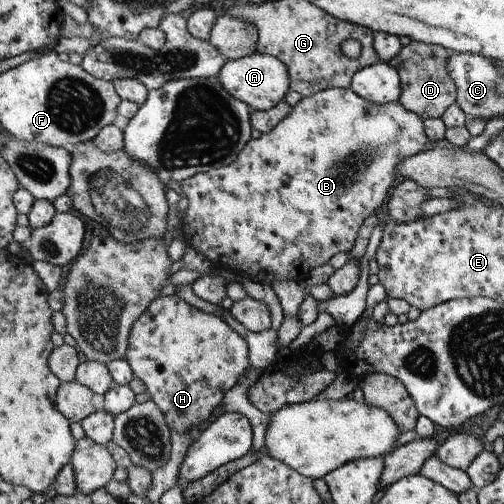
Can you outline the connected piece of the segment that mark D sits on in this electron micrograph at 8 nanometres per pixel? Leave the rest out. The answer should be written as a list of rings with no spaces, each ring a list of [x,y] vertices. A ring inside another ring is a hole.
[[[410,41],[402,46],[399,54],[388,60],[398,74],[401,94],[398,101],[405,110],[414,112],[421,120],[440,118],[445,109],[456,102],[456,86],[451,82],[445,62],[449,50],[439,45],[427,44],[421,41]]]

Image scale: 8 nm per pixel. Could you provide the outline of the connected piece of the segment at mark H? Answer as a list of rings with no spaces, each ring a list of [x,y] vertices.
[[[173,294],[151,300],[139,318],[133,322],[129,329],[124,359],[134,377],[144,384],[150,400],[161,410],[166,427],[169,428],[171,440],[169,460],[163,464],[163,468],[150,472],[149,488],[143,494],[145,498],[142,500],[157,502],[163,492],[178,484],[179,466],[183,462],[185,450],[193,442],[188,434],[191,427],[199,428],[199,425],[209,418],[212,410],[219,405],[229,388],[244,374],[248,366],[248,348],[245,339],[241,338],[241,335],[232,330],[221,318],[194,308]]]

